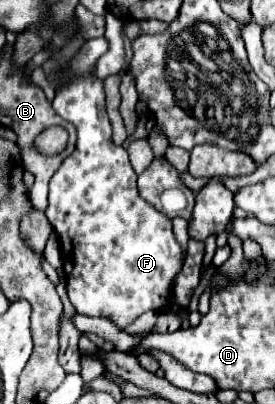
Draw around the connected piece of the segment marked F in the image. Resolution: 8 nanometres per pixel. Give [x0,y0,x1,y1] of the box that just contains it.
[45,38,183,328]

